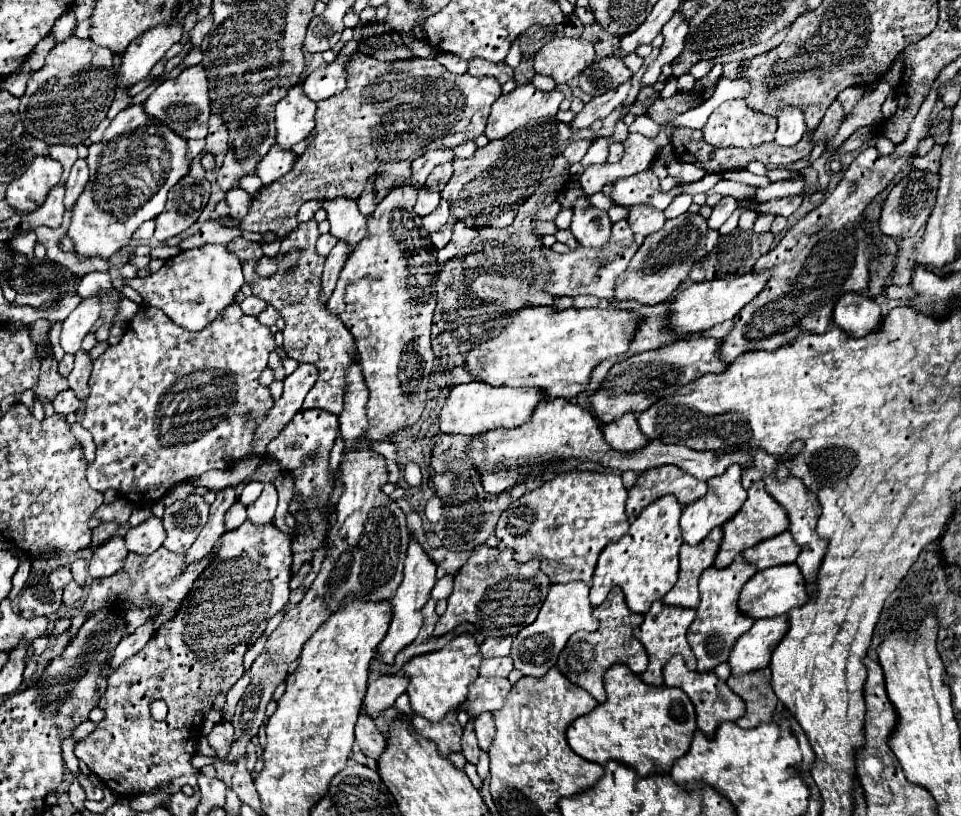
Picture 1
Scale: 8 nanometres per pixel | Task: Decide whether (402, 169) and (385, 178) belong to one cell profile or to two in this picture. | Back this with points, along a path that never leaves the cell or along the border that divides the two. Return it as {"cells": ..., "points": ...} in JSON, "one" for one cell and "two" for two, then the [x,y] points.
{"cells":"one","points":[[393,171]]}

